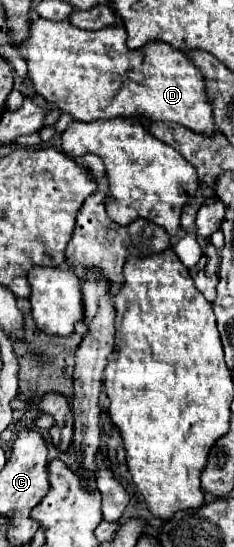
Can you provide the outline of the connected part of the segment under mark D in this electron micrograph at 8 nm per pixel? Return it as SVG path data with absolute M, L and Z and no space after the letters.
M37 18L31 22L31 36L21 46L23 58L29 68L29 80L37 94L47 102L55 104L61 112L69 114L75 120L91 122L99 118L117 118L117 116L143 116L147 120L175 122L197 134L215 134L217 126L213 122L213 110L205 90L205 78L195 68L195 64L179 50L173 50L169 44L153 42L145 46L143 52L131 50L127 46L125 28L107 26L103 30L81 30L63 22L51 22Z

